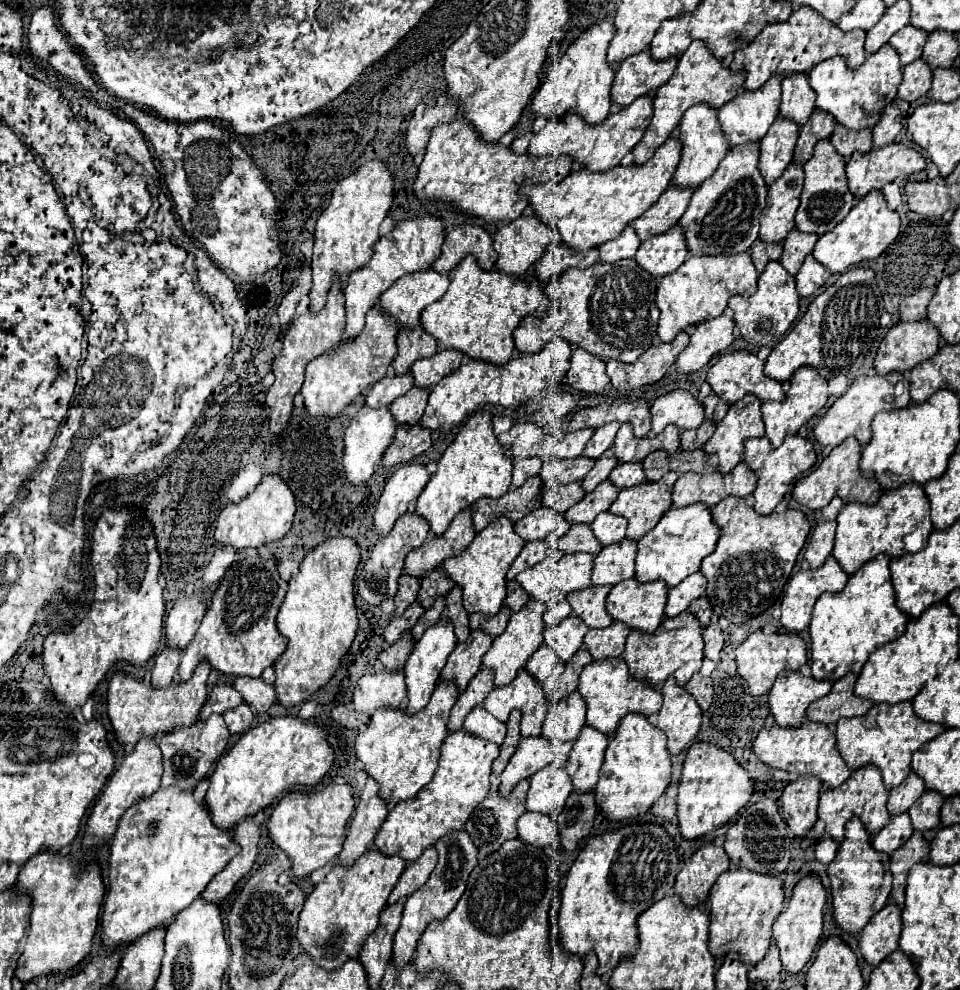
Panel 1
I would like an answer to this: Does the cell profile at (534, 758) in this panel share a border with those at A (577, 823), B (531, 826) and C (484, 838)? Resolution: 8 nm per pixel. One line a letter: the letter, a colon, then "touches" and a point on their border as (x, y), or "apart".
A: apart
B: apart
C: touches (511, 788)

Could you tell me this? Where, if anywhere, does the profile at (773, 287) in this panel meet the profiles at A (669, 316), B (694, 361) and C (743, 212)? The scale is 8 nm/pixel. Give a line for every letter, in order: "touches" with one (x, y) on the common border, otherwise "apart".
A: touches (744, 295)
B: touches (732, 317)
C: apart

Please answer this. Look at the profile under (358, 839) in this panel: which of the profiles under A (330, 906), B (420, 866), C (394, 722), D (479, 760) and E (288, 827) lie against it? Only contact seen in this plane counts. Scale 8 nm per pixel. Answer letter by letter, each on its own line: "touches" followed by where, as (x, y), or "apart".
A: touches (355, 860)
B: apart
C: touches (379, 788)
D: touches (379, 828)
E: touches (347, 826)

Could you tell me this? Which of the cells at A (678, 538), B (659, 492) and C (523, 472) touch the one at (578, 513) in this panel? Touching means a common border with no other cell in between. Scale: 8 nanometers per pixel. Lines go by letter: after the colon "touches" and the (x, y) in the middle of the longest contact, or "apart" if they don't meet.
A: apart
B: touches (614, 499)
C: apart

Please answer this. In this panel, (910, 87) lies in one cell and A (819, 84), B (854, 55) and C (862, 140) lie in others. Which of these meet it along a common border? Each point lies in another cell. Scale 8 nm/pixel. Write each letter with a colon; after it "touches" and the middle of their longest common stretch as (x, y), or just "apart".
A: touches (900, 83)
B: apart
C: apart

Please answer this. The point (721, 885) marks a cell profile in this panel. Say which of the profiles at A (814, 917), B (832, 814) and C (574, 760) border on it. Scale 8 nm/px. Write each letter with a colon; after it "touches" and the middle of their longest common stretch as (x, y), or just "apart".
A: touches (775, 920)
B: apart
C: apart

